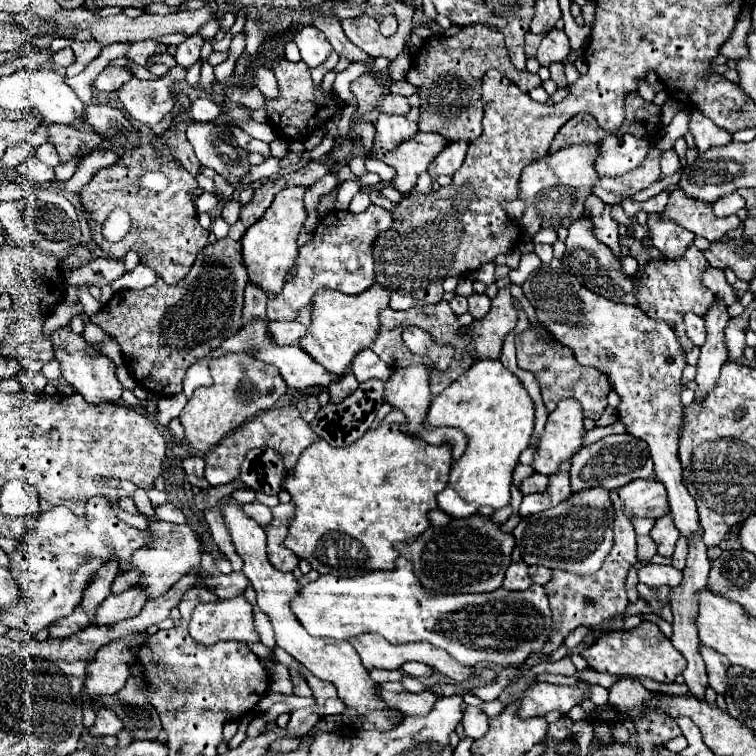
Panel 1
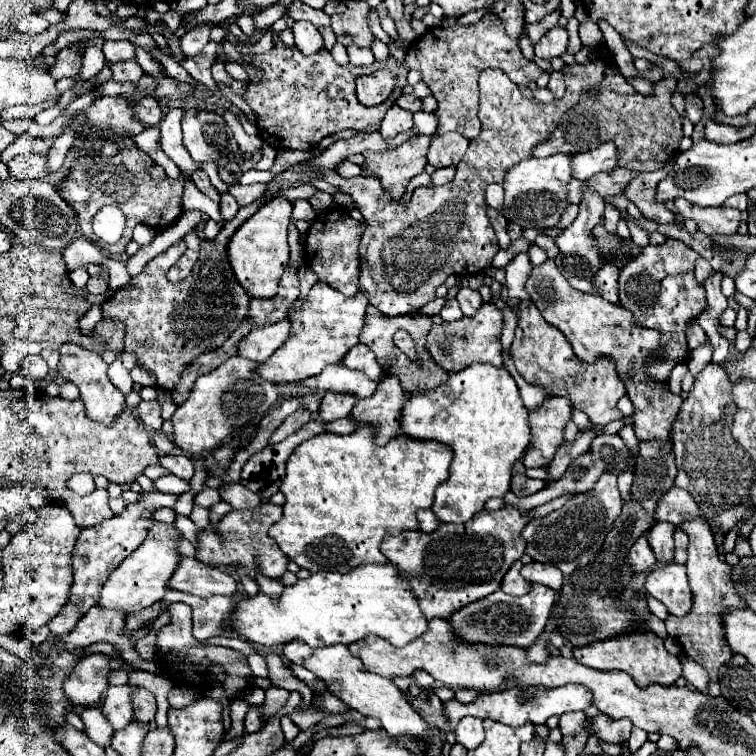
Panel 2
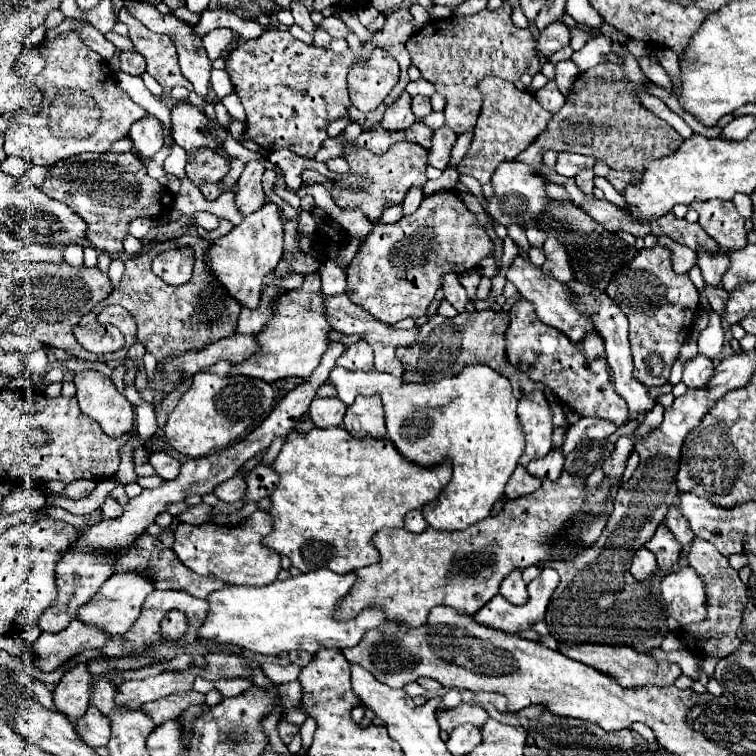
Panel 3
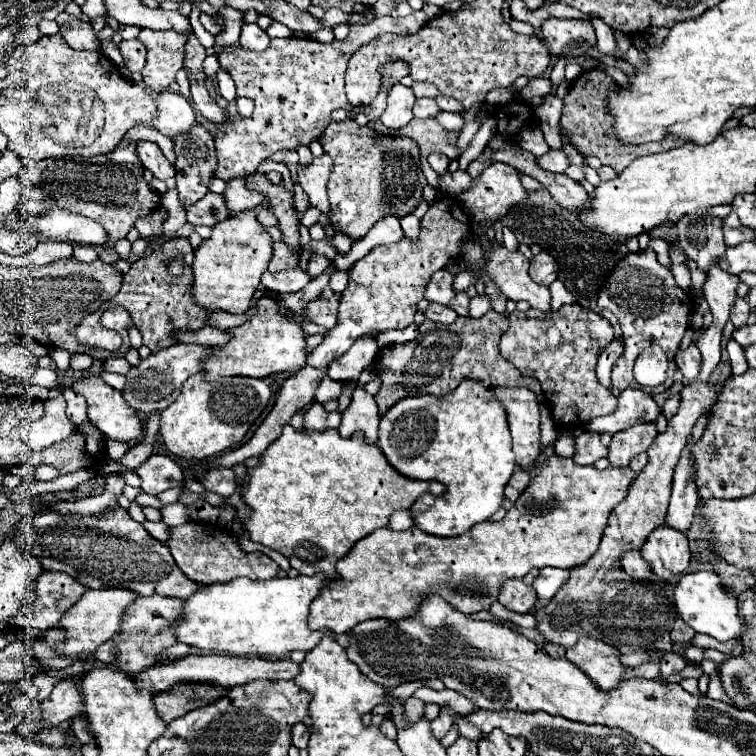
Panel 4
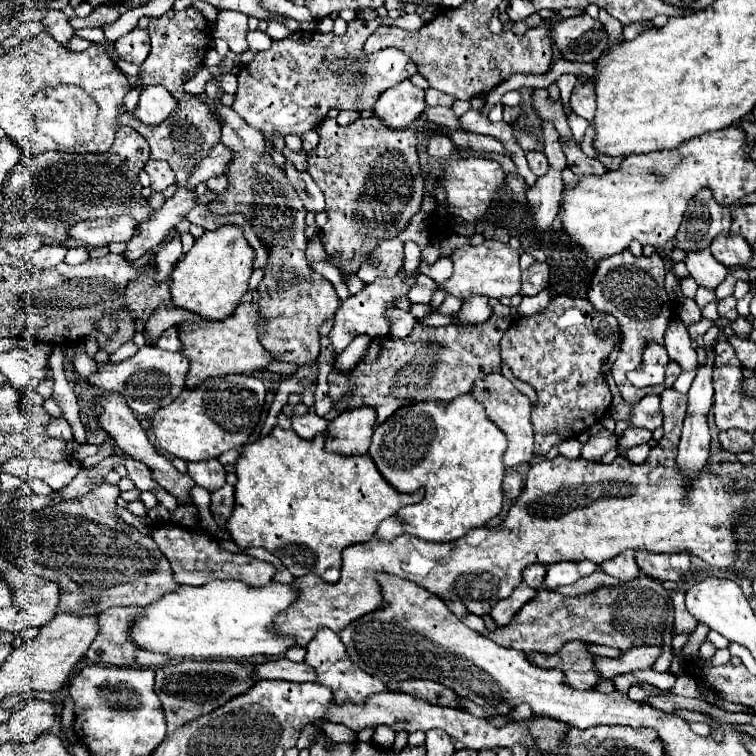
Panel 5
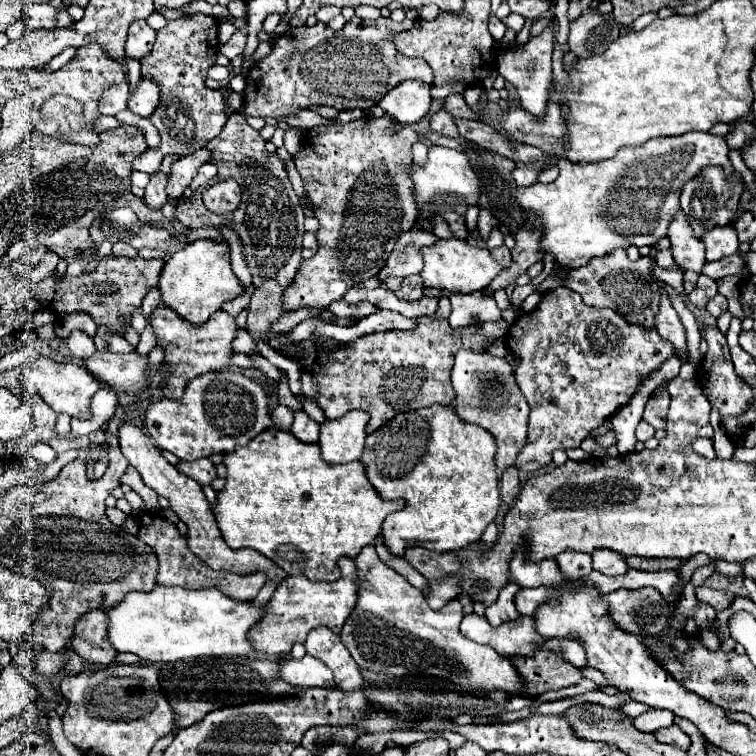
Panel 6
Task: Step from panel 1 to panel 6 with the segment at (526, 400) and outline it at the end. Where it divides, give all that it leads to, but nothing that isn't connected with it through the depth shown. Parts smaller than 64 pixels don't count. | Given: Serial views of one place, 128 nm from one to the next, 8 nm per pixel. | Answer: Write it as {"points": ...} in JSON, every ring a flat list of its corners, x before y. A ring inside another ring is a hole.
{"points":[[440,404,398,414,386,426,366,436,360,462,364,464,364,470,372,488,376,488,382,500,404,498,406,502,406,506,400,512,386,516,382,524,382,536,388,550,396,558,402,558,406,548,410,546,424,546,428,550,456,554,476,544,482,532,486,530,486,526,494,522,498,514,498,506,500,506,494,454,496,454,494,436,488,436,488,432,480,426,462,422,452,408,440,406]]}

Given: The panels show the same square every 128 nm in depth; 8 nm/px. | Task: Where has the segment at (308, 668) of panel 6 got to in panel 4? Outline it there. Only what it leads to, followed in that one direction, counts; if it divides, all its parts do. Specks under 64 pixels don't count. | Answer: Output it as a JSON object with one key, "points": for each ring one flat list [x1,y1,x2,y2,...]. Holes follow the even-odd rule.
{"points":[[208,654,208,656,184,656,180,660,168,662,168,664,158,664,152,666,148,670,144,670,142,674,136,676,136,684,140,690,152,690,154,694,158,692,166,692,168,688,172,688,178,682,184,680,192,680,192,682,214,682,214,684,222,684,222,686,238,686,238,684,248,684,252,680,264,678,264,680,292,680,296,678,300,672,300,664,292,662,290,658,284,660,266,660,266,658,238,658,238,656,220,656,220,654]]}

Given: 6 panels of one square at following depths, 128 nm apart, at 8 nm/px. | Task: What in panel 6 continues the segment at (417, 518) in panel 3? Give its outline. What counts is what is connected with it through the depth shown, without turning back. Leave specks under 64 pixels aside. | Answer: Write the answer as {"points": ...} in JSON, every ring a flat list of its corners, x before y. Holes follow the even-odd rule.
{"points":[[366,546,354,558,354,564,358,570,358,602,348,616,340,638,362,670,394,678,446,678,462,686,504,690,506,694,524,690,516,668,508,658,500,656,490,646,476,644,460,634,462,604,458,600,452,600,442,610,434,612,418,588,378,558,374,546]]}

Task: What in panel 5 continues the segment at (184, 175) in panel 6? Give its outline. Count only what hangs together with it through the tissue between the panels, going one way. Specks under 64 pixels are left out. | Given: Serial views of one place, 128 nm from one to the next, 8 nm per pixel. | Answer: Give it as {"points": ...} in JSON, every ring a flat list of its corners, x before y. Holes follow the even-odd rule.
{"points":[[214,144,212,146,212,152,200,160,200,164,196,164,196,168,192,170,192,180,188,180,186,188,196,188,200,182,212,178,212,176,218,176,218,174,224,174,228,170,228,162,232,158,232,150,226,148,224,144]]}

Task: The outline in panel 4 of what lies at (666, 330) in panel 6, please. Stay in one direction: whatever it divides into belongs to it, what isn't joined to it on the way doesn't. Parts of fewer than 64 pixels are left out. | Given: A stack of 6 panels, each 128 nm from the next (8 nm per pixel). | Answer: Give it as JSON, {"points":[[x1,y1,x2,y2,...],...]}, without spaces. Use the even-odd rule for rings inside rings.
{"points":[[690,344,686,350,678,350,674,356,676,366,680,368,680,372,684,374,684,378,688,378,690,382,694,382,698,378,700,372,700,352,694,344]]}

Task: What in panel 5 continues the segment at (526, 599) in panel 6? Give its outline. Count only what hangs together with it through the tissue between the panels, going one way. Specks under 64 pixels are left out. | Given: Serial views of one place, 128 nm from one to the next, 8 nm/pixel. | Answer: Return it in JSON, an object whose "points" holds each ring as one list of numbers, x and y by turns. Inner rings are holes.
{"points":[[596,570,588,578,582,578,582,580,578,580,572,586,554,588,554,590,560,592,560,594,564,594,564,596,580,596,580,594,586,594,586,592,594,592,594,590,598,590,602,586,618,586,618,584,622,584,622,582,616,580,616,578,612,578,612,576,608,576,608,574,604,574,602,570]]}

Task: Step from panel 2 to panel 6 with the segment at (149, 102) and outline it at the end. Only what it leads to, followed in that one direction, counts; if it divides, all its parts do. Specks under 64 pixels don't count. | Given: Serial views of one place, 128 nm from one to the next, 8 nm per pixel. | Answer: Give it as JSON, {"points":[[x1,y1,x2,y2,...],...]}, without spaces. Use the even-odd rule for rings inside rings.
{"points":[[168,156,164,158,160,170,150,176,150,184,146,186,146,194,144,194,144,204,152,210,160,210,166,202,168,202,168,196,166,196,166,182,168,182,168,168,172,166,174,160,170,160]]}

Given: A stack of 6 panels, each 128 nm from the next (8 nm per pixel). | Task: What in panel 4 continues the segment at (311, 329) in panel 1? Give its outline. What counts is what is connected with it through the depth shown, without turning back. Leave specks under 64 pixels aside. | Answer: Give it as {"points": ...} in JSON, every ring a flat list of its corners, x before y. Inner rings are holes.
{"points":[[312,254,310,256,310,264,308,264,308,274,312,276,312,278,316,278,316,276,320,276,322,272,324,272,324,266,328,266,332,260,330,258,326,258,326,256,322,256,322,254],[264,296,258,300,258,310,244,324,230,328,230,340,222,346,212,346,210,356,202,362,202,370,208,380,224,376,248,376,248,378,266,378,274,372,298,372,304,368,308,352,304,350,306,338,302,328,296,322,286,320,278,312,274,298]]}

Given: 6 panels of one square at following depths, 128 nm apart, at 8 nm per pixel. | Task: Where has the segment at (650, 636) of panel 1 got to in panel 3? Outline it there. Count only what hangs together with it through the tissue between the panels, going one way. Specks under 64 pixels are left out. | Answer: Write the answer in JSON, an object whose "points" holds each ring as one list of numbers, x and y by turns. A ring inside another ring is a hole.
{"points":[[560,644,558,650,564,656,568,656,568,658,572,658,576,662,582,662,582,664,594,668,594,670,600,670,606,676,612,676,624,688,628,688,628,686,644,686,644,684,670,686,682,674,682,670,676,664,656,662,656,660,650,658,650,654,640,654,640,652,636,652,632,648,626,648,626,646,604,646,604,644,576,644,576,646,566,646,566,644]]}

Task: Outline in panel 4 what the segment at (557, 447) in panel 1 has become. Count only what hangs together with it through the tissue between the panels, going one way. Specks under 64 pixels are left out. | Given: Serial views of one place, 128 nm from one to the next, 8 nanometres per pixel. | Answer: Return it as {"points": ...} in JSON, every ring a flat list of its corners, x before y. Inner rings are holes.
{"points":[[494,386,494,396,504,404,508,428,514,440,518,466,530,466,540,456,540,408,536,394,528,388]]}

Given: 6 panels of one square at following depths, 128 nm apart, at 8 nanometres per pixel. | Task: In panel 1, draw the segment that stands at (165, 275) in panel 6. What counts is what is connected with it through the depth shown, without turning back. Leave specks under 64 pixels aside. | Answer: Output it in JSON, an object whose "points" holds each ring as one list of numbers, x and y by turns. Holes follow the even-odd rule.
{"points":[[292,186,278,192,270,208,264,212,264,216,256,224,252,224,252,228,248,228,248,232,244,232,242,236,242,258,248,272,248,280,264,292,280,294,284,288,284,276,296,260,296,238,306,220,306,210,302,202,304,192,304,186]]}

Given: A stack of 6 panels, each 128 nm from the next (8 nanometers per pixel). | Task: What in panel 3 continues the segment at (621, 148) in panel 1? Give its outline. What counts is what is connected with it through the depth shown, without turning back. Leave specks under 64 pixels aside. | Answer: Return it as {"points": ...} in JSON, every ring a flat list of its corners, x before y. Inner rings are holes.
{"points":[[560,152,556,158,556,172,562,176,576,176,580,170,584,168,592,168,594,166,594,158,592,156,582,156,582,154,572,154,572,152]]}

